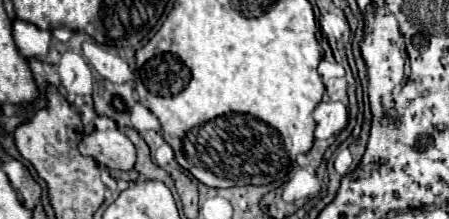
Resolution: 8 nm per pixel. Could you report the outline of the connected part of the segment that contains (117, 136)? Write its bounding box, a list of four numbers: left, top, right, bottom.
[79,130,135,170]

